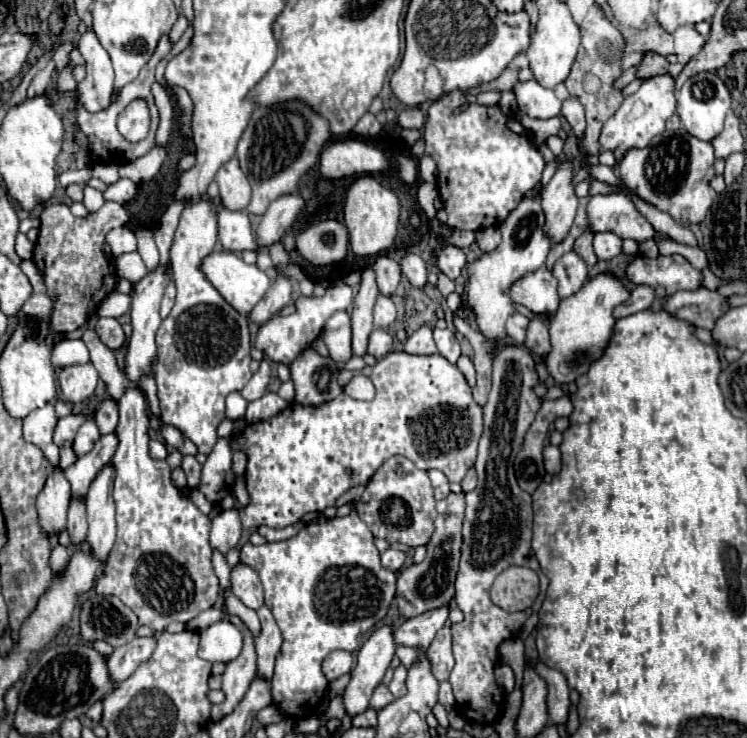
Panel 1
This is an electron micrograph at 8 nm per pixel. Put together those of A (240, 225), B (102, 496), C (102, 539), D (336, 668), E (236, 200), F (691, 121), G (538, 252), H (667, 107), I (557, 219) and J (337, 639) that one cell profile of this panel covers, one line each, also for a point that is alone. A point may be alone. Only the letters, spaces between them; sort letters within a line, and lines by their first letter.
A
B C
D
E
F
G
H
I
J

